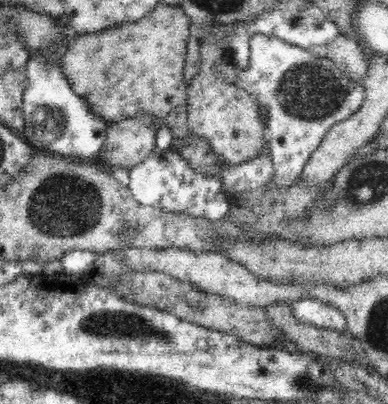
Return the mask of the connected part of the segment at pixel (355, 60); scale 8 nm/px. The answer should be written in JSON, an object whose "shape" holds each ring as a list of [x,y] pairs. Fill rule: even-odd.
{"shape":[[[344,35],[336,37],[336,40],[332,39],[332,41],[325,46],[328,48],[325,58],[332,60],[344,72],[344,74],[354,80],[354,82],[364,85],[362,77],[364,77],[369,71],[370,60],[366,59],[366,56],[364,56],[362,46],[360,46],[358,42],[354,42],[354,40]]]}

